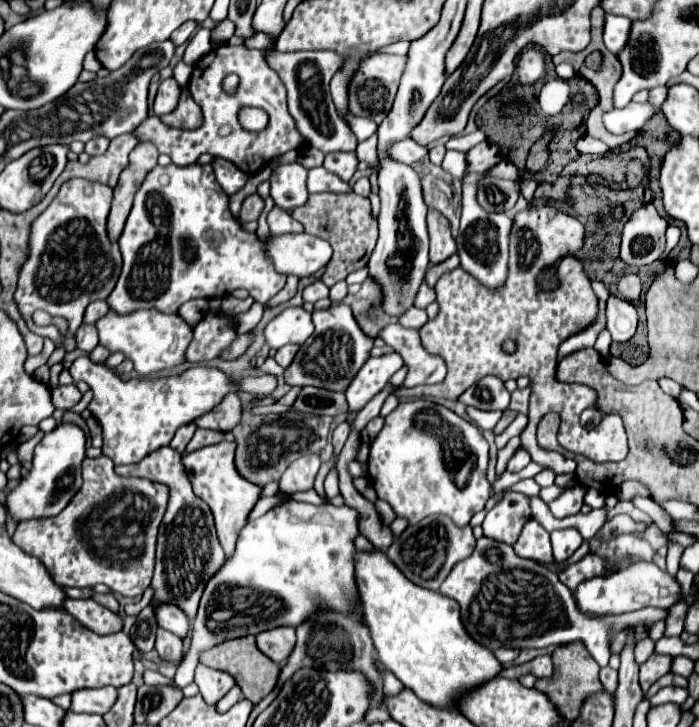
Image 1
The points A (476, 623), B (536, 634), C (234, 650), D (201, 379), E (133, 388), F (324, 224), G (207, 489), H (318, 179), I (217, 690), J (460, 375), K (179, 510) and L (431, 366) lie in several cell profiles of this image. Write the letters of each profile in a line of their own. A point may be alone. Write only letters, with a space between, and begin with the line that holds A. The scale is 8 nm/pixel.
A B
C
D E
F
G
H
I
J
K
L

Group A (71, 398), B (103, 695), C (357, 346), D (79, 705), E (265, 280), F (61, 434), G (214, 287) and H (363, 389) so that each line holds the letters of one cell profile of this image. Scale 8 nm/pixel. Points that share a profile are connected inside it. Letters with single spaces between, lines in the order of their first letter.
A
B D
C
E G
F
H

